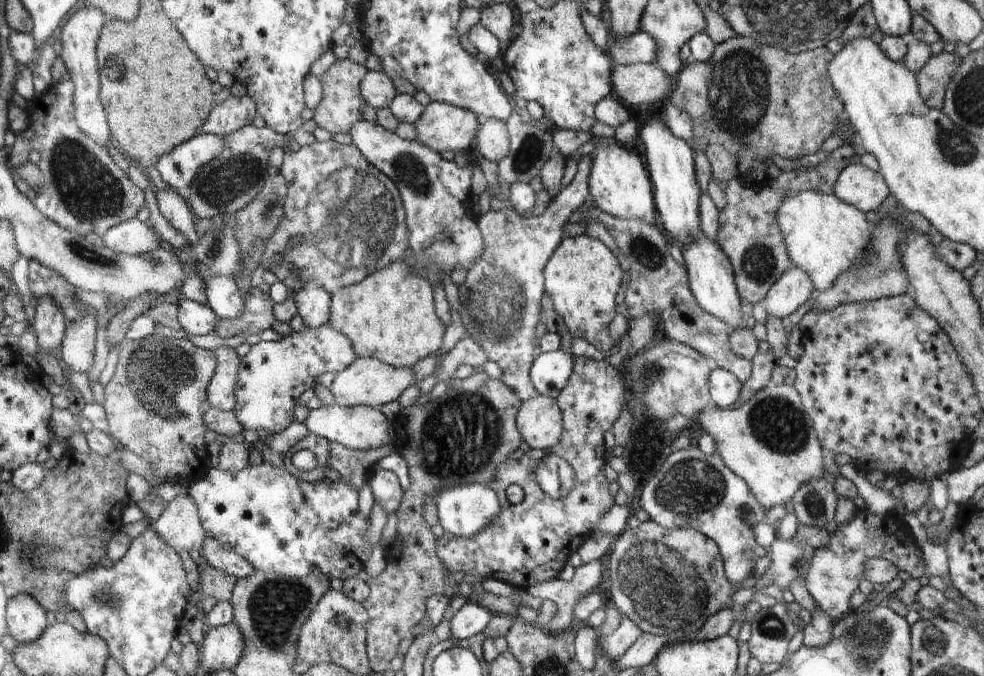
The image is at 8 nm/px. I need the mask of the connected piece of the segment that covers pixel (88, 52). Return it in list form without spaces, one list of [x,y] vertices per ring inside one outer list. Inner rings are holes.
[[[86,4],[66,20],[60,32],[62,34],[60,42],[63,45],[61,58],[68,68],[70,79],[76,85],[73,103],[76,105],[77,124],[88,136],[94,136],[94,140],[98,140],[100,144],[106,144],[110,138],[106,114],[98,98],[100,82],[98,82],[98,64],[96,64],[96,44],[100,42],[100,34],[104,30],[106,21],[107,18],[104,18],[101,8]]]

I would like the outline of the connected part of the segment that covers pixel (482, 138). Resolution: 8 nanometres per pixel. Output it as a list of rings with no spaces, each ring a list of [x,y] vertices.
[[[494,117],[487,118],[482,124],[477,139],[476,146],[480,156],[496,163],[509,154],[509,148],[512,146],[508,125]]]

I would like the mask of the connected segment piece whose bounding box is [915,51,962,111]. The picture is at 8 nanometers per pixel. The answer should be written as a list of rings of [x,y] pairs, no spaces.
[[[942,51],[938,55],[932,55],[915,74],[920,96],[926,106],[942,111],[945,90],[960,66],[961,59],[954,52]]]

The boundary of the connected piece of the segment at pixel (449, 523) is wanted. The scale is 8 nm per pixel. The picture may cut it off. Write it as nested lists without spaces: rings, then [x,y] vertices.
[[[483,484],[458,485],[442,490],[434,497],[440,526],[444,532],[466,538],[473,538],[482,532],[488,532],[493,524],[500,518],[500,501],[497,494]]]

